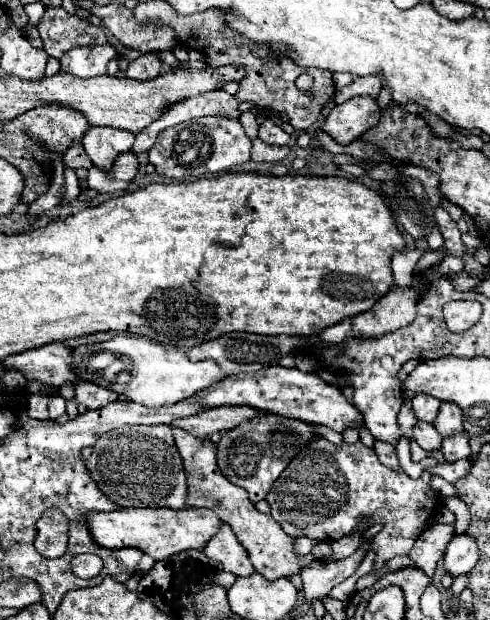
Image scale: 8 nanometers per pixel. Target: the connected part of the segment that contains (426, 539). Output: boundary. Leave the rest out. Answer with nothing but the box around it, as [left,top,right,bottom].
[408,523,454,579]

